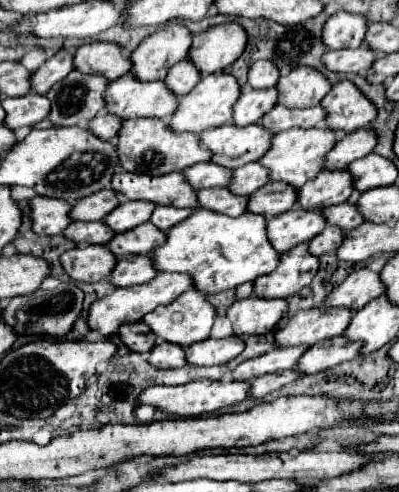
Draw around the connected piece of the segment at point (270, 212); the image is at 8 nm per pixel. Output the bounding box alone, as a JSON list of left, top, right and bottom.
[248,182,298,218]

